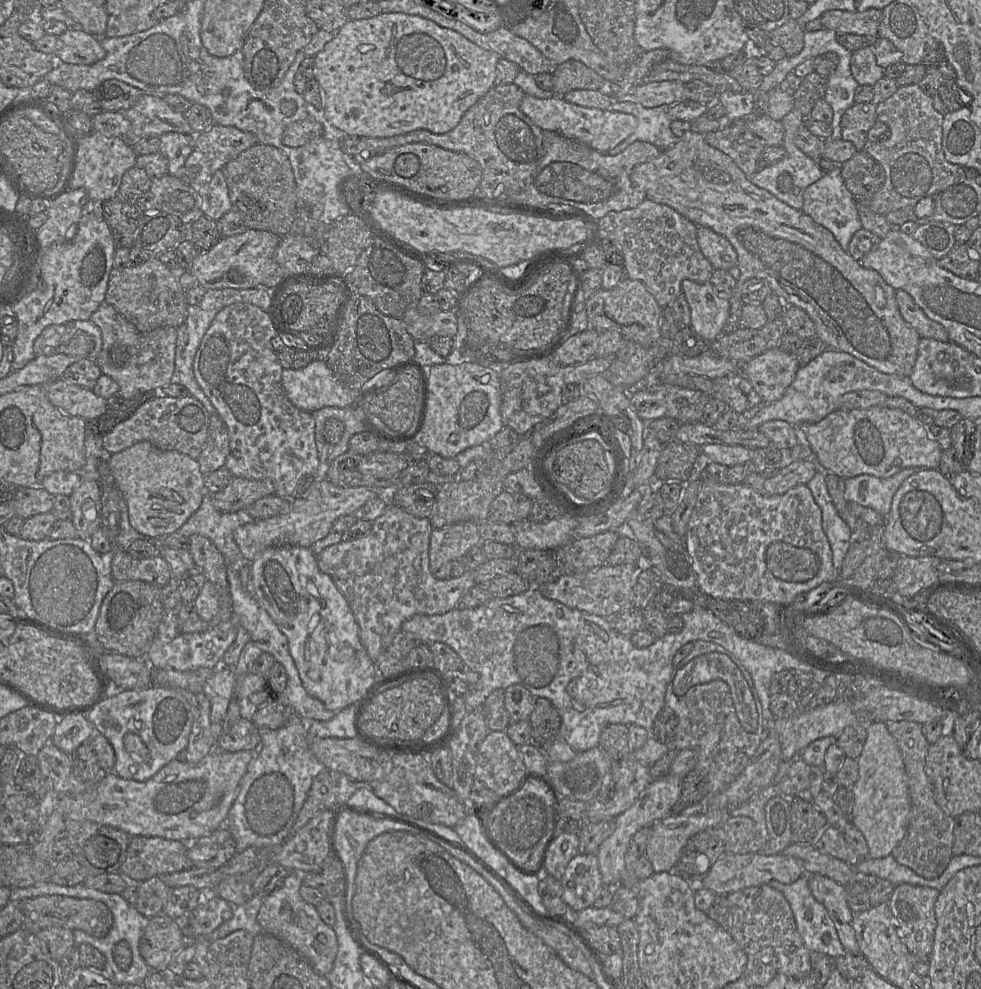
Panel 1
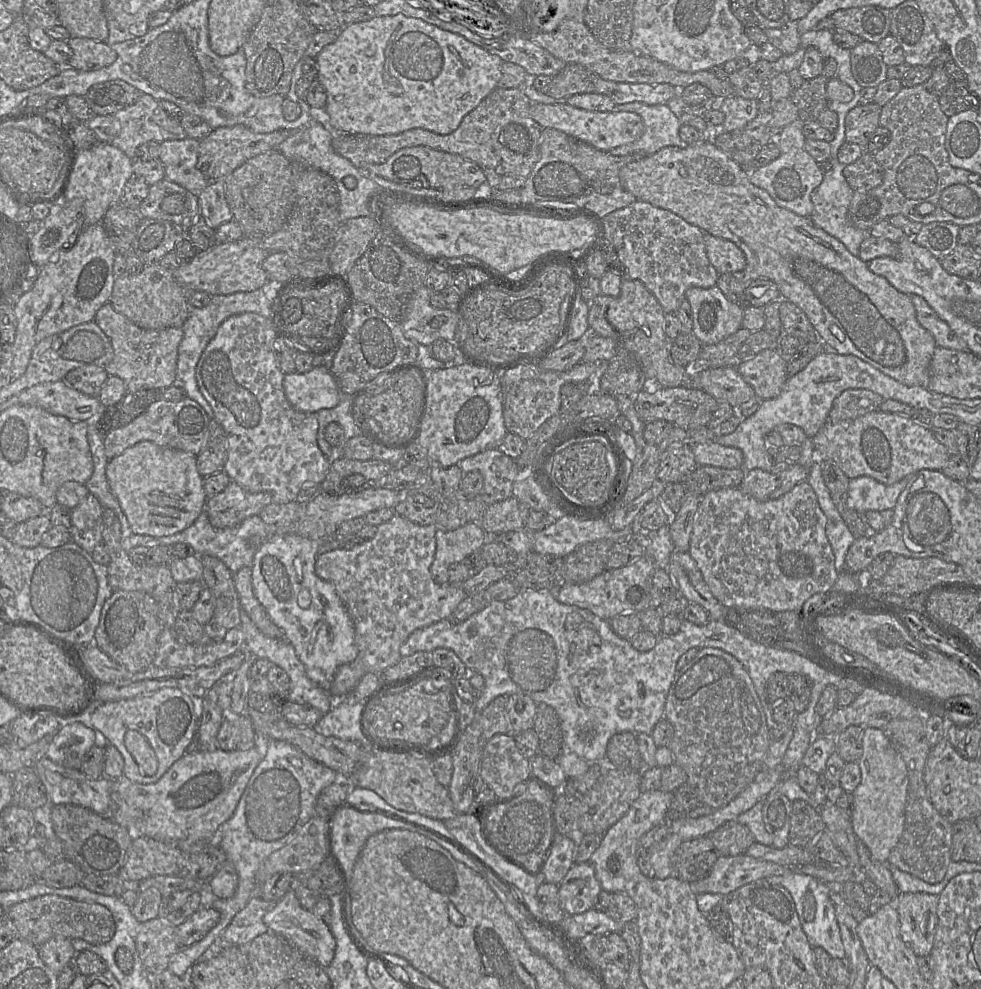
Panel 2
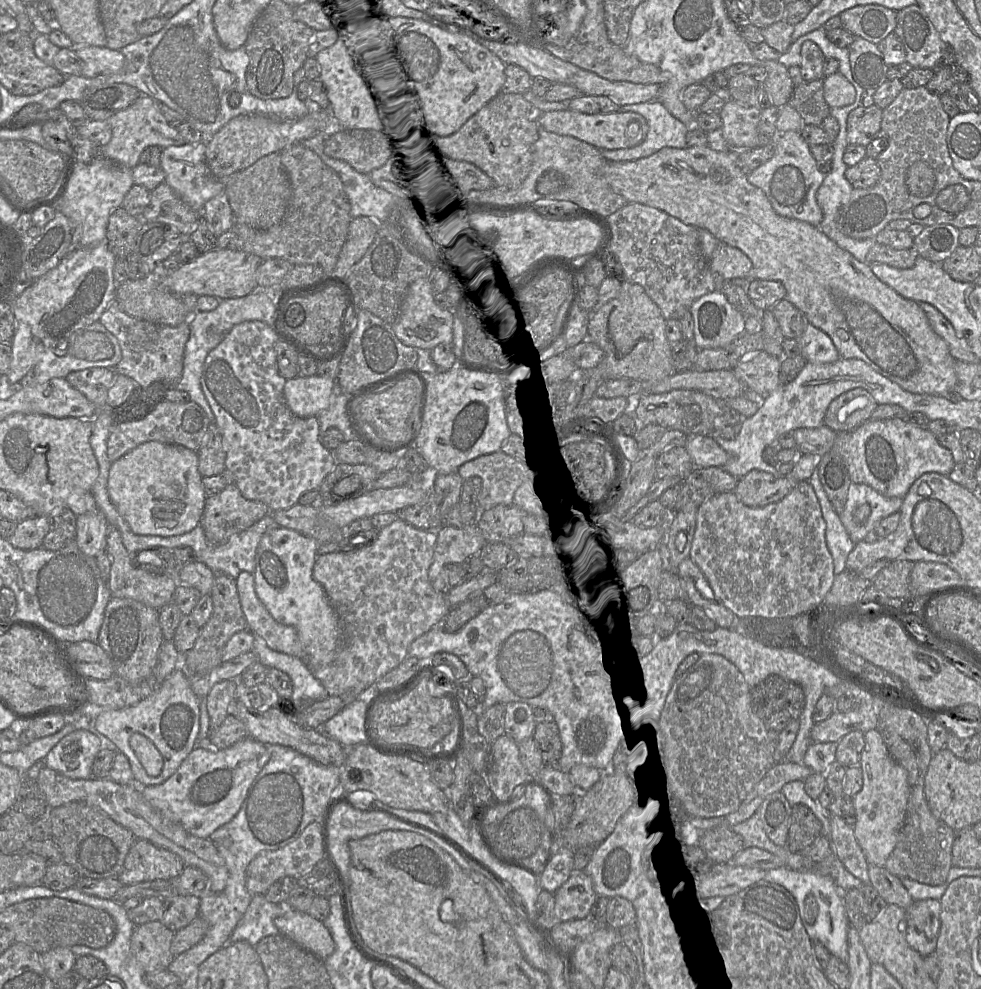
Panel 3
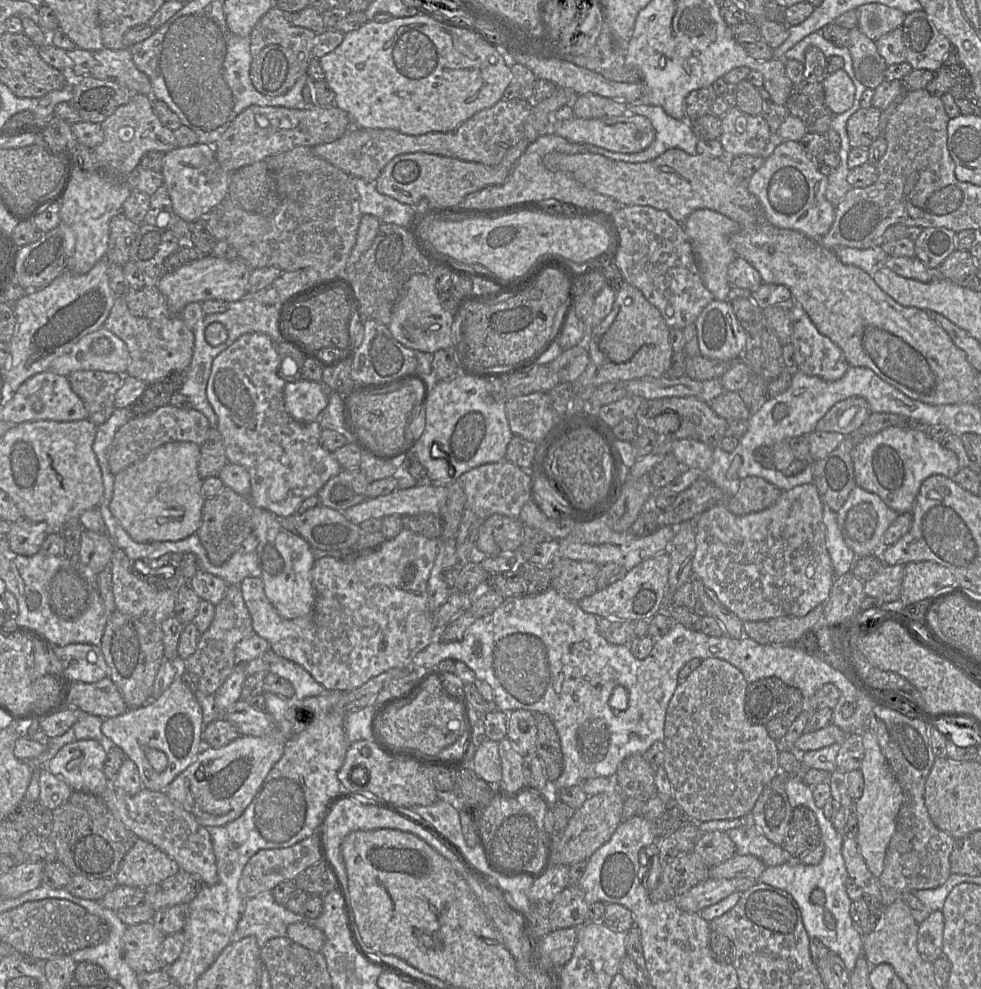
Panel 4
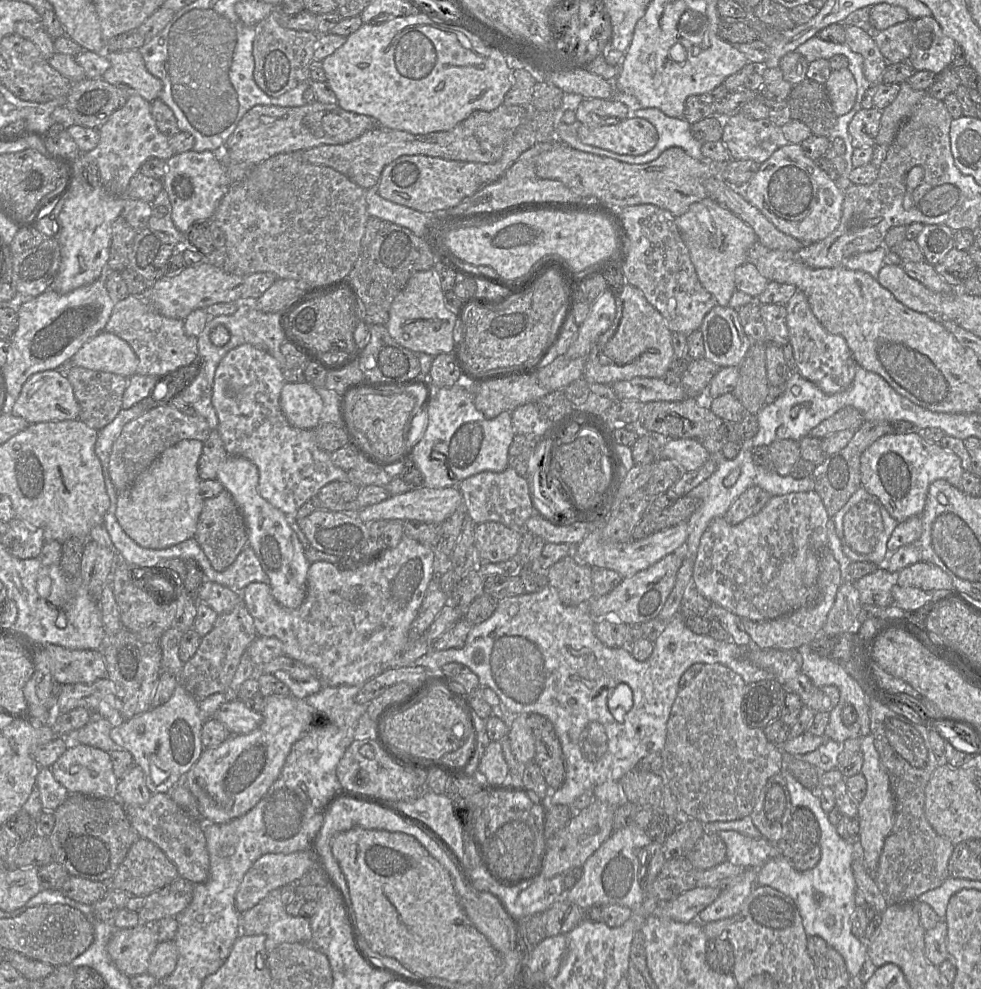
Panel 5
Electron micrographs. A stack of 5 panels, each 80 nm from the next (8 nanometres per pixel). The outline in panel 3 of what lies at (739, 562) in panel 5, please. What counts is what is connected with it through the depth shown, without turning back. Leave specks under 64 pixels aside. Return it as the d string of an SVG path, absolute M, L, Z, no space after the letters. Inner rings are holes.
M808 481L799 482L783 499L763 507L746 506L734 492L713 496L697 510L690 558L700 568L714 594L739 619L792 618L819 611L836 576L826 543L826 522Z

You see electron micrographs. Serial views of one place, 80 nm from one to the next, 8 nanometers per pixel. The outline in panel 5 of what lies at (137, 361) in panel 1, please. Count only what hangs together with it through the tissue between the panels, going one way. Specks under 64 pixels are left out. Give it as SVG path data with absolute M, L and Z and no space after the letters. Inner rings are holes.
M146 295L127 297L115 303L105 330L125 340L138 357L136 374L162 377L198 360L198 339L189 336L184 329L184 320L167 318L154 309Z

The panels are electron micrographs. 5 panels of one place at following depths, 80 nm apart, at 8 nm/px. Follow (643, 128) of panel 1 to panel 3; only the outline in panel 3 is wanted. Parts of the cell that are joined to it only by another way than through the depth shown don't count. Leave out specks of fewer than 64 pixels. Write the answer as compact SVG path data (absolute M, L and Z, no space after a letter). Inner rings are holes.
M658 100L624 105L621 112L636 112L647 121L649 130L645 140L630 148L600 149L608 161L632 161L648 157L664 147L683 149L687 147L689 128L672 116Z

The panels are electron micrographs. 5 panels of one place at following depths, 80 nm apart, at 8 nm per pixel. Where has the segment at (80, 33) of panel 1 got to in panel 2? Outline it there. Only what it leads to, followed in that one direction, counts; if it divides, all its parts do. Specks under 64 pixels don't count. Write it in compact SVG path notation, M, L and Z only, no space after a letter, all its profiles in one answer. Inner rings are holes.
M70 37L67 40L72 49L68 66L81 71L94 71L110 66L115 62L117 53L107 45L90 38Z

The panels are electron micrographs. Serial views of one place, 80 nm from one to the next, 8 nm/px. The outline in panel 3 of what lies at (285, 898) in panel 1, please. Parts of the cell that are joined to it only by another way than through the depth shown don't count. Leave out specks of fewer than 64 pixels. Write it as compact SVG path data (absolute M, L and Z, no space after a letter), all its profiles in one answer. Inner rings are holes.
M289 909L284 915L276 918L274 924L280 934L322 960L335 950L335 942L323 921L312 917L308 912Z

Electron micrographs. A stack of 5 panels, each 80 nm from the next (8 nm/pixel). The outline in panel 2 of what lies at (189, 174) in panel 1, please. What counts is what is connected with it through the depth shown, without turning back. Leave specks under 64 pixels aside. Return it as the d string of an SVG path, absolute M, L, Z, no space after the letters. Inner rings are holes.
M241 124L213 129L208 136L200 140L197 168L208 181L224 179L225 183L225 178L235 169L259 154L277 149L289 136L288 130L256 133Z

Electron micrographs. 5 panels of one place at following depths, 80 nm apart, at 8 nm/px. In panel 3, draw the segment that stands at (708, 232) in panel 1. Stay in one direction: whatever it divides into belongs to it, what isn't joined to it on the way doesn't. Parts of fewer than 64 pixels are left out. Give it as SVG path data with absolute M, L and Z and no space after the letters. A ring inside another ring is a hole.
M720 243L712 253L709 266L716 277L730 281L734 278L748 278L752 263L738 248Z

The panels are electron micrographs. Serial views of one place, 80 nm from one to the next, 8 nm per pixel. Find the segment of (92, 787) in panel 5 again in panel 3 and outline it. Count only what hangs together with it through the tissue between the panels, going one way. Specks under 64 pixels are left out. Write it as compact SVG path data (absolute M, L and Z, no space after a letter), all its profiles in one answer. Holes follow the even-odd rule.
M74 730L46 755L43 765L71 779L90 779L92 765L101 750L99 738L87 730Z

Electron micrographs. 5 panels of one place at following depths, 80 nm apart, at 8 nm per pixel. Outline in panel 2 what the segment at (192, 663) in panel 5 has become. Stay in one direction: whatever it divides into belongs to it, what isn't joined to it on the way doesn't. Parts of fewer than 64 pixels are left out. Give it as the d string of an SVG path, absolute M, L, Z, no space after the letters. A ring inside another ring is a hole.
M200 555L203 565L203 584L207 587L214 602L214 613L204 626L204 634L195 644L222 641L227 632L240 626L241 605L234 584L234 574L218 558Z

